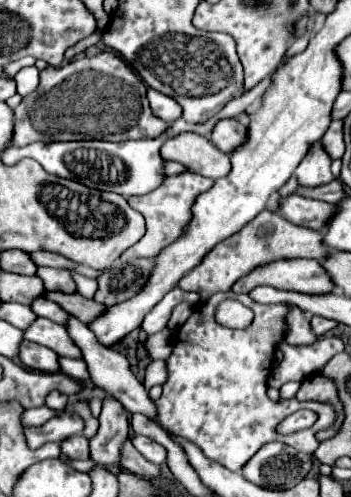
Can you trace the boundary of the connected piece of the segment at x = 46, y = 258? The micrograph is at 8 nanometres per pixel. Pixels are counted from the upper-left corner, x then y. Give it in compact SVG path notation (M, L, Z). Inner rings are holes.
M35 251L35 253L29 253L31 261L35 265L47 265L47 267L67 267L67 269L73 269L75 263L67 261L65 257L59 257L57 253L51 253L51 251Z

